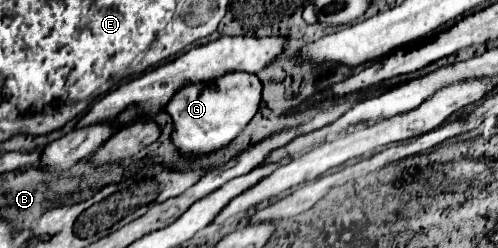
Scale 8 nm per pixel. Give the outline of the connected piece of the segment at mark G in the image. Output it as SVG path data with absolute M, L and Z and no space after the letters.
M228 72L218 78L216 86L186 84L178 88L162 110L166 110L172 116L174 126L178 128L178 138L174 138L174 144L184 154L200 154L222 148L230 140L234 140L256 114L260 100L262 82L256 74Z

